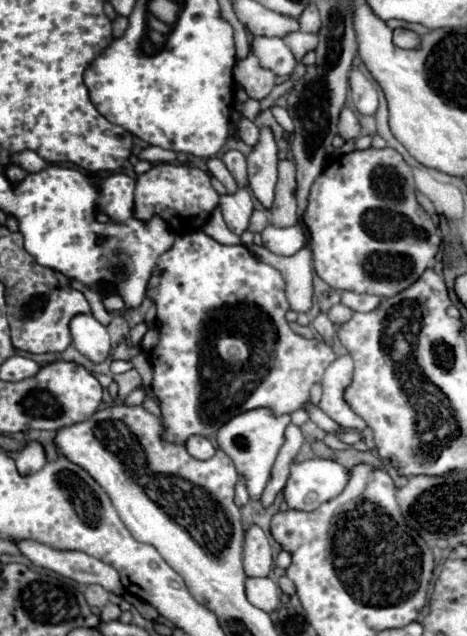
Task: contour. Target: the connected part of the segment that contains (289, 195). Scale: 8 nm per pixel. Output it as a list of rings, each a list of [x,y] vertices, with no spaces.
[[[280,160],[278,162],[278,184],[276,184],[276,198],[270,210],[274,226],[292,226],[298,222],[296,214],[296,164],[294,160]]]

